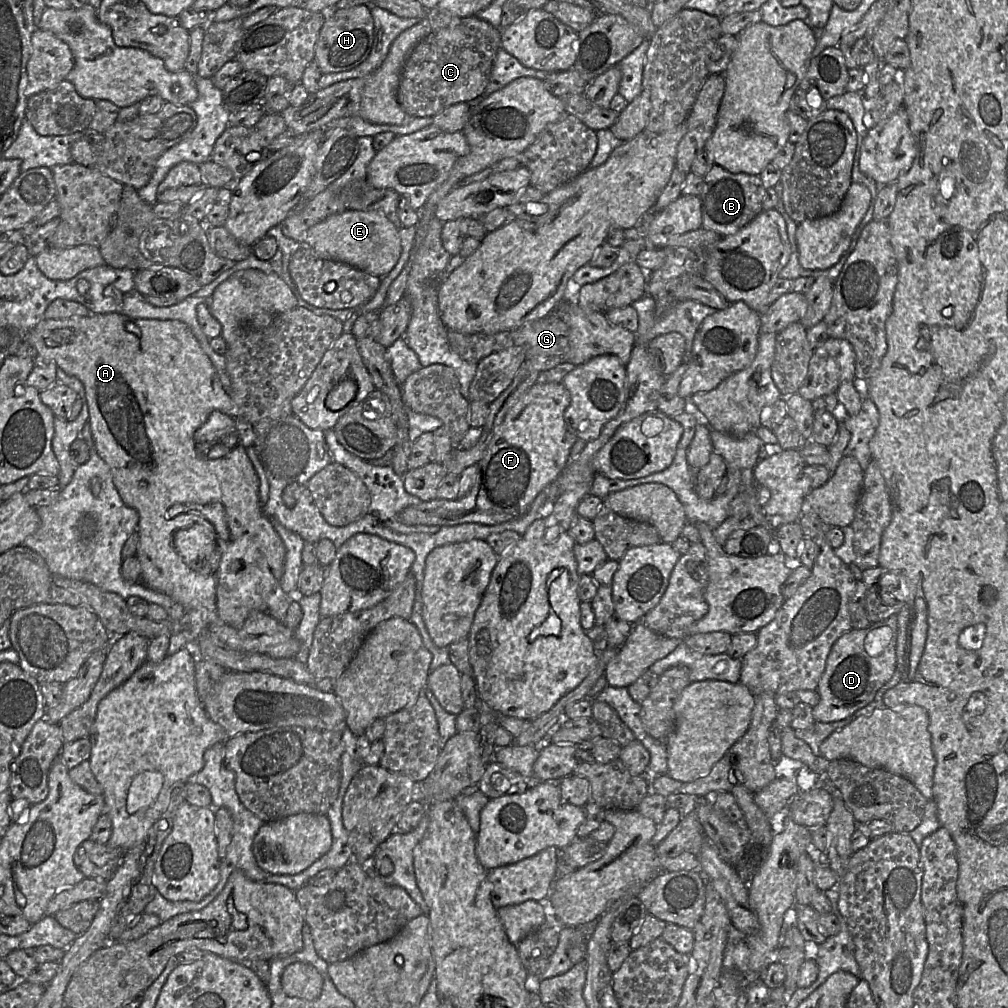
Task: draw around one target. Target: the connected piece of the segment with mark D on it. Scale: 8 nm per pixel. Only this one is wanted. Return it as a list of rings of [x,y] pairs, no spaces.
[[[893,614],[884,621],[872,623],[868,628],[852,628],[833,644],[816,689],[820,696],[819,703],[812,708],[816,722],[844,720],[872,702],[877,691],[896,670],[897,629],[898,616]]]

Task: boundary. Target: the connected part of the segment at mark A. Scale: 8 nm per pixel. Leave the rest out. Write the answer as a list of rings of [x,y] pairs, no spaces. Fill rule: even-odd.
[[[91,313],[83,317],[72,316],[62,319],[43,319],[26,334],[25,340],[34,346],[40,362],[54,362],[66,374],[78,378],[85,387],[86,401],[89,408],[89,423],[97,452],[109,466],[113,482],[122,501],[126,506],[135,509],[139,515],[139,541],[136,556],[141,565],[141,581],[146,586],[168,595],[187,610],[199,610],[208,625],[227,624],[239,629],[252,612],[267,612],[267,598],[279,587],[279,581],[284,573],[285,545],[271,523],[270,518],[262,512],[259,499],[259,478],[247,456],[246,448],[239,445],[239,438],[236,432],[237,419],[234,417],[234,402],[224,390],[216,369],[191,329],[179,320],[132,319],[120,313]],[[219,438],[221,438],[219,444],[221,446],[214,444],[210,447],[204,447],[200,445],[201,443],[216,441]],[[214,503],[220,503],[224,506],[230,537],[228,540],[222,540],[219,537],[214,538],[215,548],[213,552],[207,555],[204,560],[197,561],[196,568],[192,568],[183,561],[176,551],[173,541],[174,534],[179,529],[187,529],[194,524],[205,525],[210,529],[211,533],[214,527],[202,517],[195,515],[195,513],[178,514],[169,519],[167,519],[166,513],[175,504],[207,505]]]

